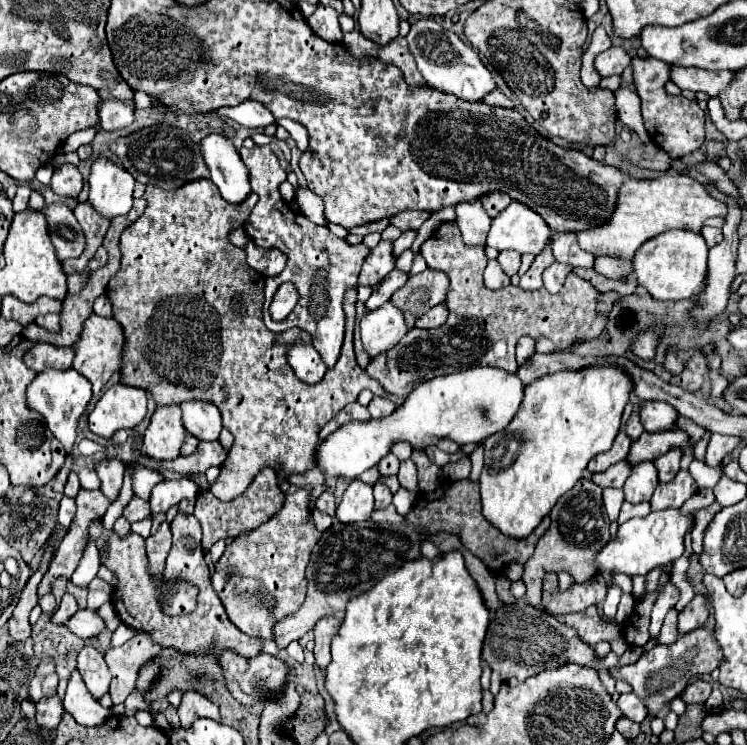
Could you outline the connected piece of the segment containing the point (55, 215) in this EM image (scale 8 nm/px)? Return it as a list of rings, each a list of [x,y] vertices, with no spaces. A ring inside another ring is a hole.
[[[49,204],[43,208],[47,218],[49,238],[55,246],[57,258],[63,262],[67,258],[75,258],[83,252],[83,232],[73,212],[65,204]]]

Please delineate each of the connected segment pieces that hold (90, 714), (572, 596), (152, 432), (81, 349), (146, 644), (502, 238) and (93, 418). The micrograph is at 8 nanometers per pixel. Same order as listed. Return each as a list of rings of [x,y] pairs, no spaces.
[[[73,672],[67,684],[67,694],[63,698],[65,712],[69,712],[81,726],[99,726],[111,716],[111,710],[103,708],[85,688],[85,682],[79,680],[79,672]]]
[[[549,572],[543,580],[543,606],[553,616],[587,610],[589,604],[601,604],[605,600],[607,586],[601,576],[593,576],[583,584],[573,584],[567,590],[559,590],[557,574]]]
[[[157,406],[145,430],[143,452],[155,460],[173,460],[179,456],[185,434],[179,406]]]
[[[91,314],[87,318],[87,322],[83,322],[83,330],[79,334],[79,340],[73,344],[73,350],[75,350],[73,368],[93,384],[93,394],[99,394],[99,390],[107,384],[111,374],[119,370],[123,344],[125,344],[125,338],[123,338],[123,330],[117,320]]]
[[[137,632],[129,642],[119,648],[111,648],[105,652],[105,662],[113,674],[109,696],[113,704],[123,704],[125,698],[133,692],[139,668],[157,658],[161,646],[143,632]]]
[[[511,202],[497,218],[493,218],[487,246],[497,250],[517,250],[519,254],[539,254],[551,236],[545,220],[525,204]]]
[[[115,384],[111,386],[101,400],[95,404],[89,414],[89,430],[111,438],[117,430],[131,430],[143,422],[147,414],[147,398],[145,390]]]

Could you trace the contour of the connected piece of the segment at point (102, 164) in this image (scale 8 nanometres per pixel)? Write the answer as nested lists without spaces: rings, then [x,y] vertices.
[[[99,158],[89,176],[89,198],[87,202],[99,216],[113,220],[131,210],[135,178],[123,168],[111,164],[107,158]]]

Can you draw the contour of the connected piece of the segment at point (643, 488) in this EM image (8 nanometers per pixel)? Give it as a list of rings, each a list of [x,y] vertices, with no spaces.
[[[641,462],[641,464],[633,466],[633,472],[623,486],[625,500],[631,504],[649,502],[657,484],[659,484],[657,482],[657,470],[655,470],[653,462]]]

